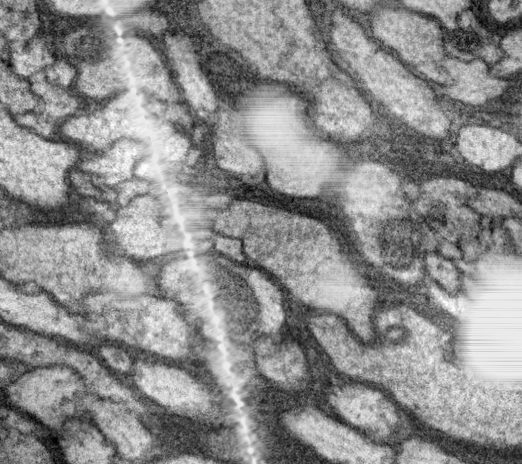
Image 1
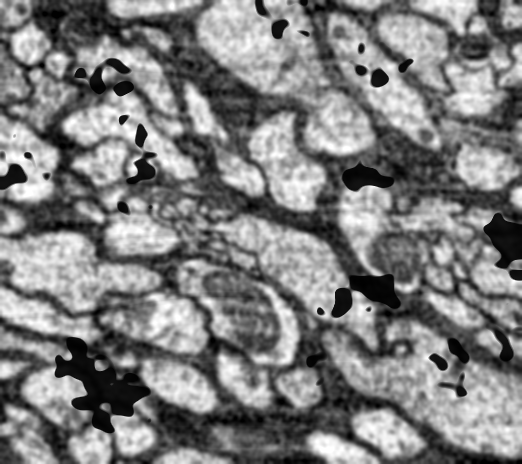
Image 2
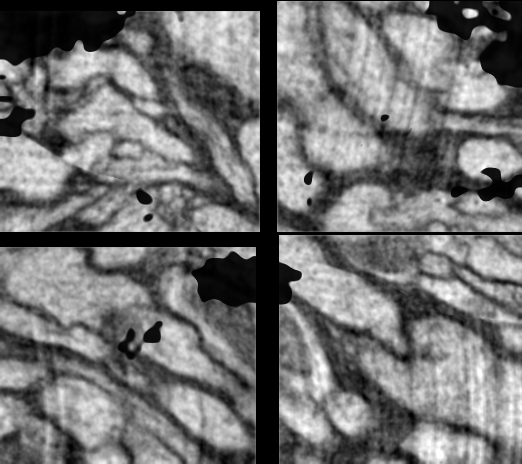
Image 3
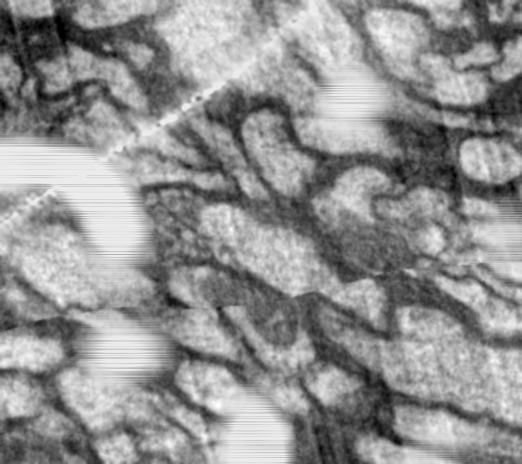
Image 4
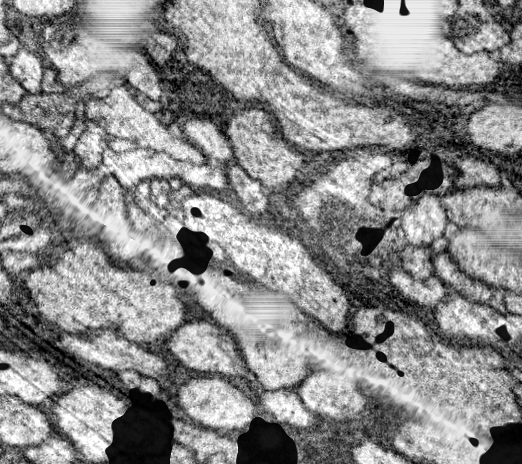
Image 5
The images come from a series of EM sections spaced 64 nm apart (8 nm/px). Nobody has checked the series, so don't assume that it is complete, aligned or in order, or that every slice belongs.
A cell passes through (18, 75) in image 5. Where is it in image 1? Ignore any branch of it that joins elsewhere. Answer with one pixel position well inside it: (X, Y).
(28, 59)

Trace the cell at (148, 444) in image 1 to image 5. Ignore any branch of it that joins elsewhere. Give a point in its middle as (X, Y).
(179, 463)

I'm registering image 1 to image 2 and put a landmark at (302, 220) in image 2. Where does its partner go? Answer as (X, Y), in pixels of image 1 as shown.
(300, 204)

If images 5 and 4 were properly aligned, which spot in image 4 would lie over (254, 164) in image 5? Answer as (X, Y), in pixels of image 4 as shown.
(264, 167)

